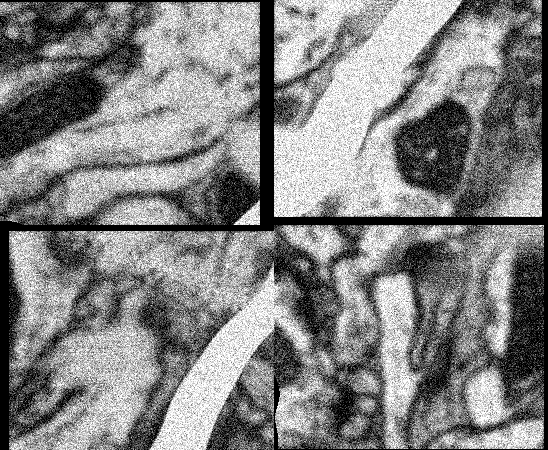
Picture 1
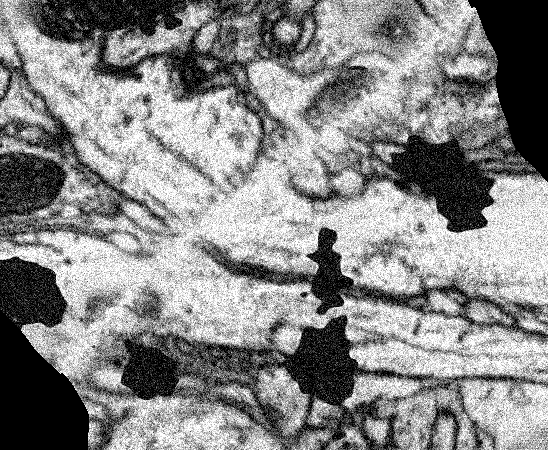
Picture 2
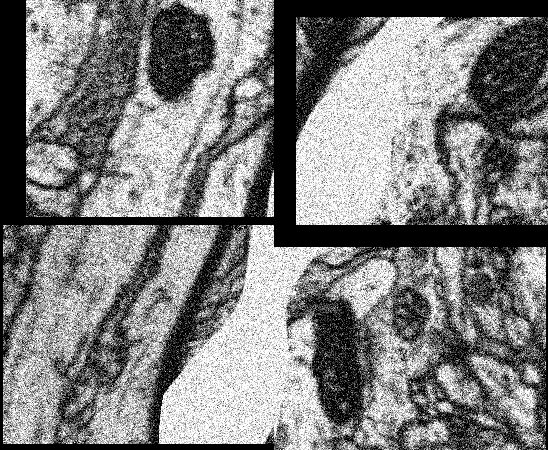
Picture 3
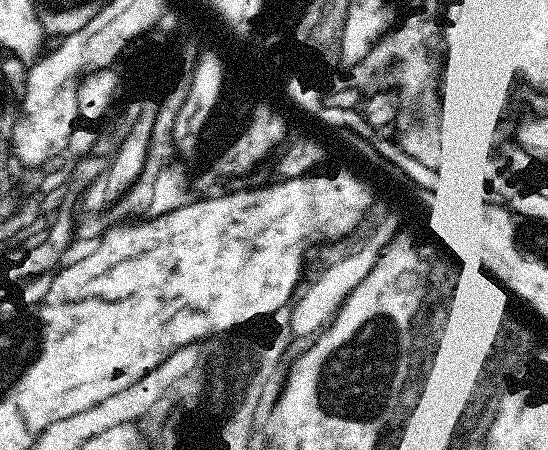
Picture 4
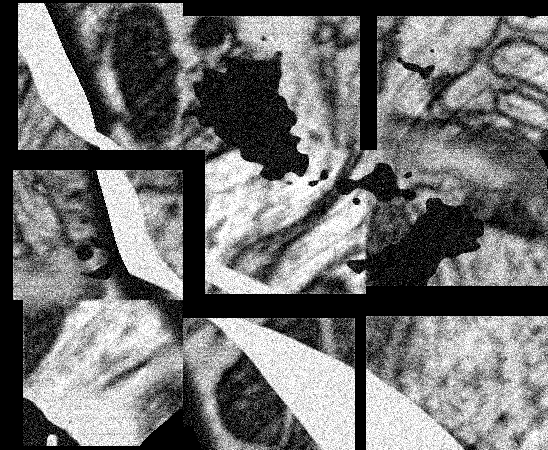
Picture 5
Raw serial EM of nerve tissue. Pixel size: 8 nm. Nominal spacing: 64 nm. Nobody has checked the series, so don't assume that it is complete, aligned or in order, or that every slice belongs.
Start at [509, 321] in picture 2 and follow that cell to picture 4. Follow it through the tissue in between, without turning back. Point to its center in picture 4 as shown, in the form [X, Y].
[379, 111]

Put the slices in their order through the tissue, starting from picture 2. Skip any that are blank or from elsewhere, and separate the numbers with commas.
2, 3, 5, 1, 4

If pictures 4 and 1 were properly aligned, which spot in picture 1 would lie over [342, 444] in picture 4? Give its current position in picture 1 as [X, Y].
[422, 207]

